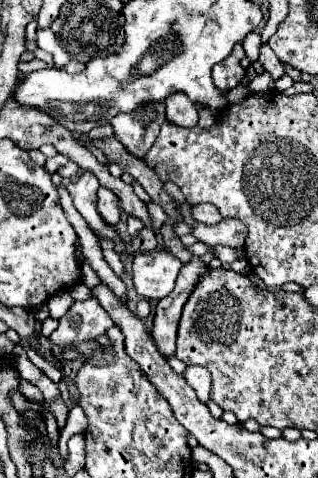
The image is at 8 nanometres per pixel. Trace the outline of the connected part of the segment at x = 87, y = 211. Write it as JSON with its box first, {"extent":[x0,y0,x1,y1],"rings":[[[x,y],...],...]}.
{"extent":[65,173,123,253],"rings":[[[81,173],[79,179],[75,183],[69,183],[65,187],[73,199],[73,205],[75,209],[83,215],[83,219],[87,221],[87,225],[99,233],[101,237],[107,237],[107,239],[113,239],[115,241],[115,251],[117,253],[123,253],[123,245],[121,245],[121,239],[119,235],[115,233],[115,227],[107,227],[103,223],[103,219],[99,217],[97,213],[97,189],[99,189],[99,181],[95,179],[95,175],[91,173]]]}

